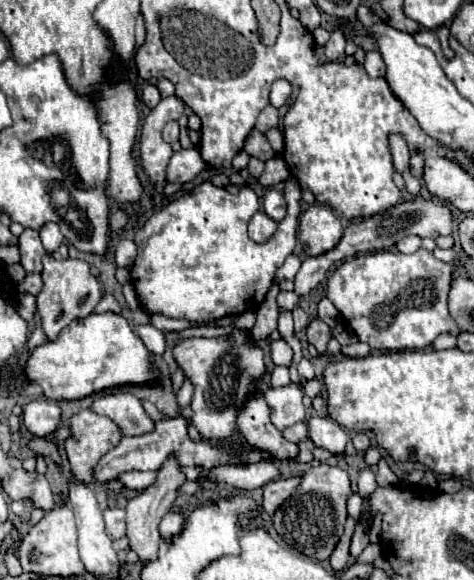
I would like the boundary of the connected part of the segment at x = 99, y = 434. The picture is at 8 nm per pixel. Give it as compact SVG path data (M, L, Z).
M80 410L78 414L70 416L70 418L68 418L68 428L70 428L72 436L64 442L64 448L66 448L66 456L68 456L68 460L70 460L70 466L72 466L72 474L74 474L78 480L82 480L82 482L94 486L94 484L96 484L96 480L94 480L94 468L96 468L98 460L100 460L108 450L112 450L112 448L118 446L118 442L120 442L120 438L122 438L122 432L120 432L120 428L118 428L116 422L112 422L112 420L106 418L106 416L94 414L92 410Z

